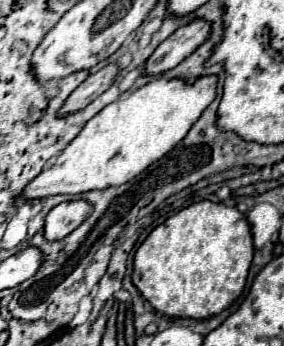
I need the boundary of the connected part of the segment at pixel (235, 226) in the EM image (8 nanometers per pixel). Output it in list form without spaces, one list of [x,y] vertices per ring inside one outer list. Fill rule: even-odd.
[[[203,200],[153,228],[135,252],[133,284],[157,312],[203,320],[227,310],[243,292],[251,260],[253,238],[245,214],[235,206]]]

